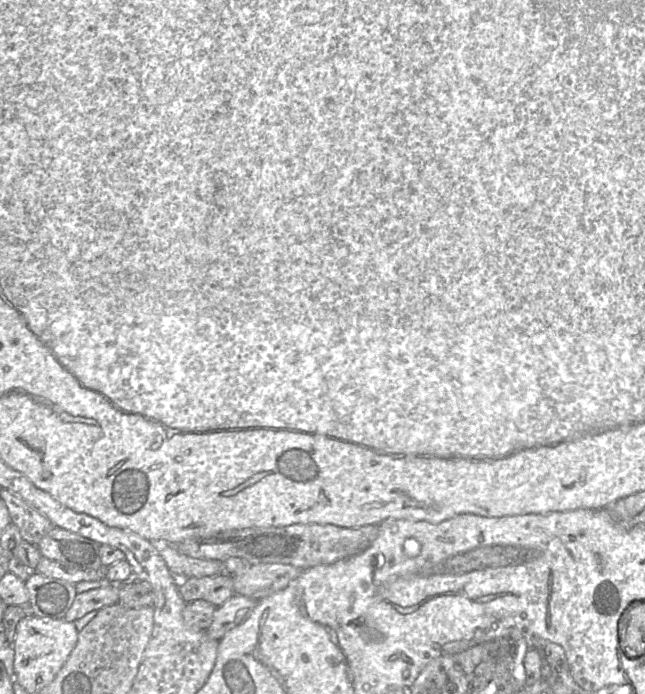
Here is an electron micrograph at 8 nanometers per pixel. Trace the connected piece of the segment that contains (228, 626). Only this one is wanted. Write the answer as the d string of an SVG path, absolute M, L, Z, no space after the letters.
M235 594L224 604L217 606L212 623L206 630L207 635L212 639L220 640L247 618L257 602L258 600Z

